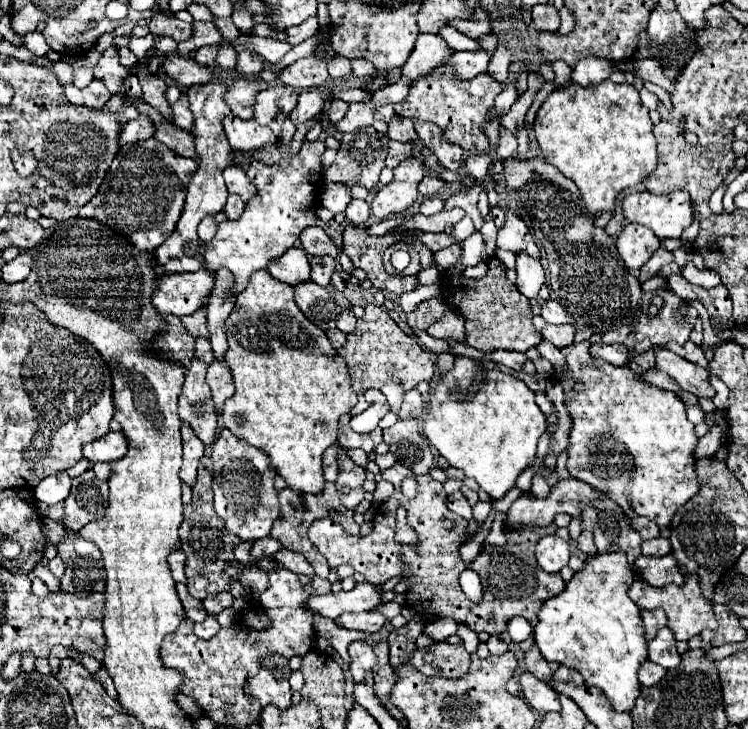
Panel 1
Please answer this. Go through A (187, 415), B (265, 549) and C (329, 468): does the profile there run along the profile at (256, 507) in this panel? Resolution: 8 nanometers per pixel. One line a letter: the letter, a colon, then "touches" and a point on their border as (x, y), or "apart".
A: touches (216, 437)
B: touches (261, 538)
C: apart

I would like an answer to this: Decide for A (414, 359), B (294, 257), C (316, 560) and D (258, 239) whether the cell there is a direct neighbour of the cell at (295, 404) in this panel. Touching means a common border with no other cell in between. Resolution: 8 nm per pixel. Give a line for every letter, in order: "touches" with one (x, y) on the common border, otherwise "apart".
A: touches (347, 371)
B: touches (278, 279)
C: touches (306, 491)
D: touches (249, 278)

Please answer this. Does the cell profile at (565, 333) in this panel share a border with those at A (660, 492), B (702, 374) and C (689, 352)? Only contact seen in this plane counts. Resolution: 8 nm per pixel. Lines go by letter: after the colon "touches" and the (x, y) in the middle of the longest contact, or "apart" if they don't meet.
A: touches (568, 345)
B: apart
C: apart

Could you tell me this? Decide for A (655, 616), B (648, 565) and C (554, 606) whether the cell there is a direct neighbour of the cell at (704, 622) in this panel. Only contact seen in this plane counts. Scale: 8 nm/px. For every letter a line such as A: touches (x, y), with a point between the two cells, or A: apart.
A: touches (657, 608)
B: touches (664, 585)
C: touches (630, 597)

